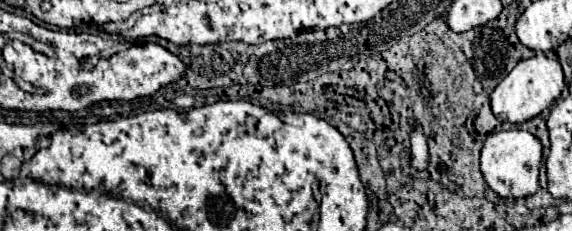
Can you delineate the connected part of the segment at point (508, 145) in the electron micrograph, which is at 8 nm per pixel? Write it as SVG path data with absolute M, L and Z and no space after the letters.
M508 129L488 135L480 155L480 169L490 189L494 189L500 197L514 199L536 193L536 189L540 187L538 185L540 163L542 163L542 143L536 135L532 135L526 129Z

